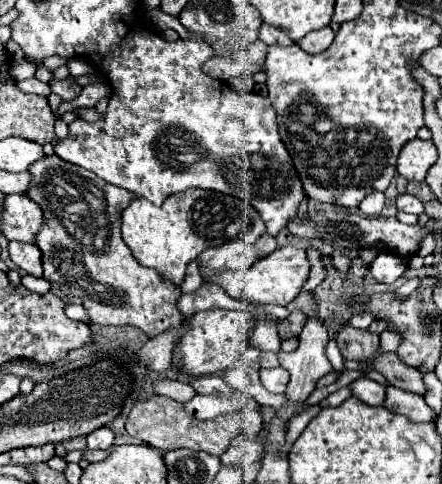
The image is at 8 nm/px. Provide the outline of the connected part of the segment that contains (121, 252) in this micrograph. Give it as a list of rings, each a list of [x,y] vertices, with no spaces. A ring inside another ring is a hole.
[[[45,156],[29,166],[31,174],[31,186],[25,192],[39,208],[43,210],[43,226],[35,234],[35,244],[41,250],[43,258],[43,278],[49,282],[57,282],[63,286],[69,286],[69,292],[81,298],[85,310],[89,312],[91,324],[115,324],[115,326],[137,326],[143,330],[149,338],[155,338],[167,330],[179,328],[183,324],[183,316],[177,308],[177,300],[181,296],[181,288],[173,284],[171,280],[165,280],[159,272],[143,268],[133,256],[127,244],[121,238],[121,212],[131,204],[135,198],[131,192],[117,188],[113,184],[107,184],[99,180],[95,174],[91,174],[85,168],[79,168],[75,164],[69,164],[61,160],[59,156]],[[51,172],[77,172],[79,176],[93,182],[97,188],[103,190],[105,202],[107,202],[107,238],[103,242],[95,240],[77,240],[67,232],[67,228],[61,224],[61,220],[49,210],[49,198],[43,194],[43,184],[51,180]]]

